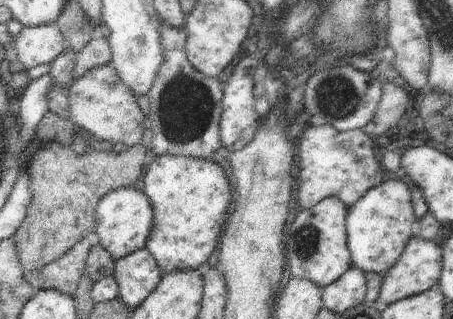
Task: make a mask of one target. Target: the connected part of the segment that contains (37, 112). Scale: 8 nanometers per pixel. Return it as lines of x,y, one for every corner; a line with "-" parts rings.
45,74
31,81
18,97
18,111
22,121
20,139
28,141
28,144
35,141
36,123
39,123
39,120
50,110
48,101
52,85
52,77
50,74

